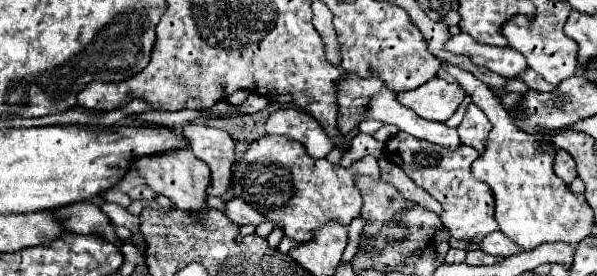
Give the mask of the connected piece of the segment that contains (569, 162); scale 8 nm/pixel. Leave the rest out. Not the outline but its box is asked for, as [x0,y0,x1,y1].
[553,150,577,184]

